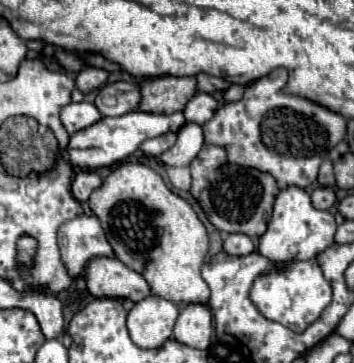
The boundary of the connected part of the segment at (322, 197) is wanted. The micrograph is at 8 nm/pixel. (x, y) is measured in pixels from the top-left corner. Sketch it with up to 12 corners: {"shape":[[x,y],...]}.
{"shape":[[329,187],[311,191],[315,209],[331,209],[337,203]]}

